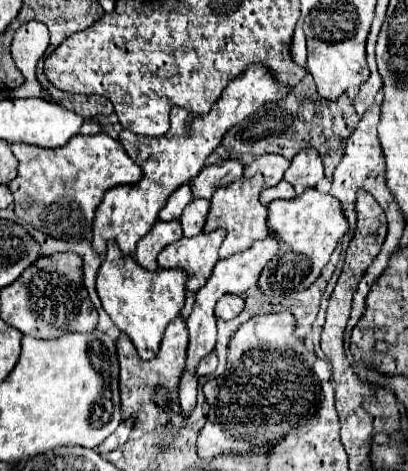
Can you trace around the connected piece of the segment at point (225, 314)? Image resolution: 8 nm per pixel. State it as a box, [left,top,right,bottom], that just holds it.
[215,296,245,320]

